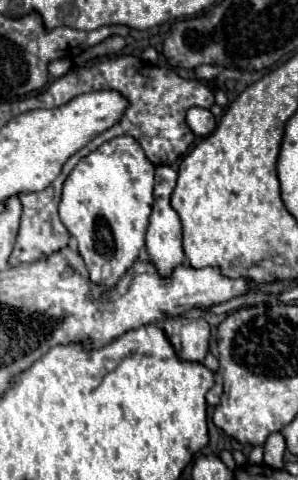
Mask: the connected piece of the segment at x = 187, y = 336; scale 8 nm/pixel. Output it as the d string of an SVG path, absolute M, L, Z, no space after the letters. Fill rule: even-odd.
M175 317L163 321L163 331L181 361L201 363L209 347L209 325L201 317Z

